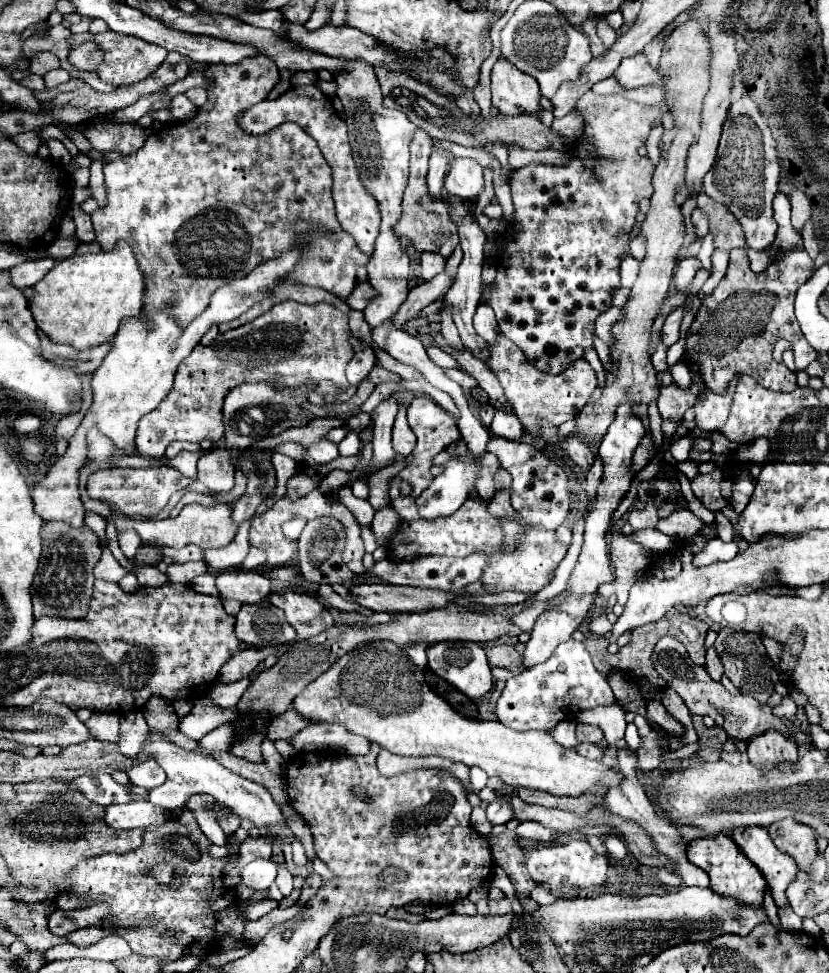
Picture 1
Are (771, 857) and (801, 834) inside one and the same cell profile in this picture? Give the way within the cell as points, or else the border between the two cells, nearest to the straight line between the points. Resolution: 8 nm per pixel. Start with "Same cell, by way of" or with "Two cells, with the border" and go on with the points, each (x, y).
Two cells, with the border (767, 828), (774, 845), (780, 851), (794, 858), (800, 872)

